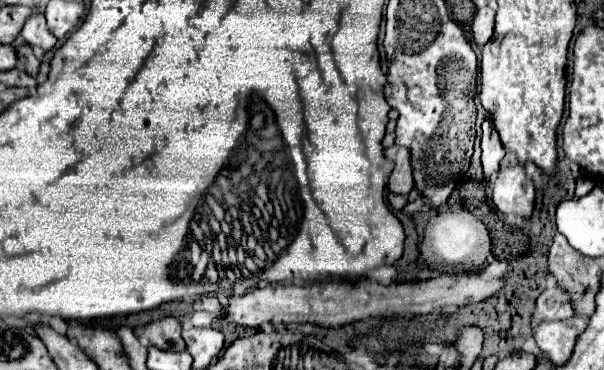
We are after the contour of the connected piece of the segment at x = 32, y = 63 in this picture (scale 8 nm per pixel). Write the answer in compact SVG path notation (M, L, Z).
M20 44L20 46L16 46L16 56L18 56L20 66L22 66L30 76L36 76L36 74L38 74L40 60L34 56L34 52L32 52L32 48L30 48L28 44Z

